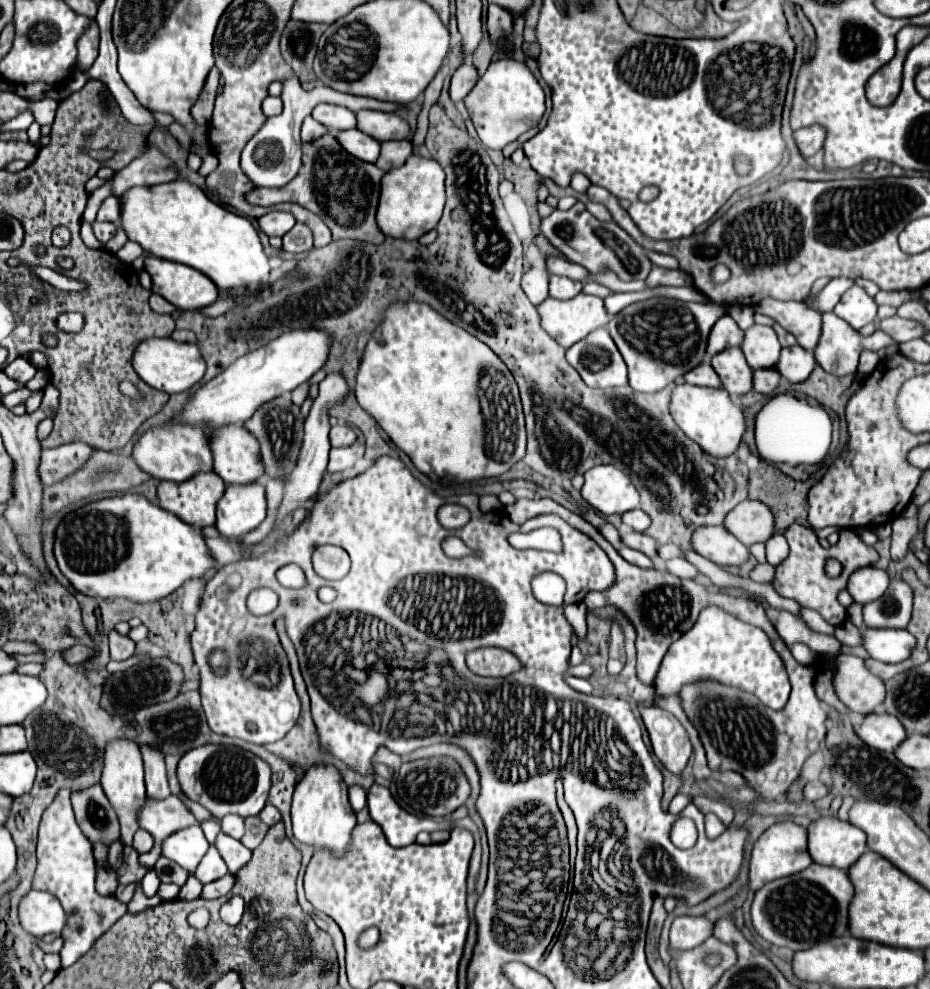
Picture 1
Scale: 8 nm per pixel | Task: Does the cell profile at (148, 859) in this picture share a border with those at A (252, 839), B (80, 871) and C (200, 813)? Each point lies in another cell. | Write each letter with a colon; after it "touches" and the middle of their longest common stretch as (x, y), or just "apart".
A: apart
B: apart
C: touches (187, 807)

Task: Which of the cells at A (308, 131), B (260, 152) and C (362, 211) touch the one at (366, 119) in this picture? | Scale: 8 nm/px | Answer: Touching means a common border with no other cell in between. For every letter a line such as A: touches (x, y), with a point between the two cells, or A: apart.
A: apart
B: touches (375, 110)
C: apart

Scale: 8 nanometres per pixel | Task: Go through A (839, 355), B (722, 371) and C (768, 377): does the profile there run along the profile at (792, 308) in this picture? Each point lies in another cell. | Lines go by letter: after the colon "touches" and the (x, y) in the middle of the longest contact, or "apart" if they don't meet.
A: touches (820, 333)
B: apart
C: apart

